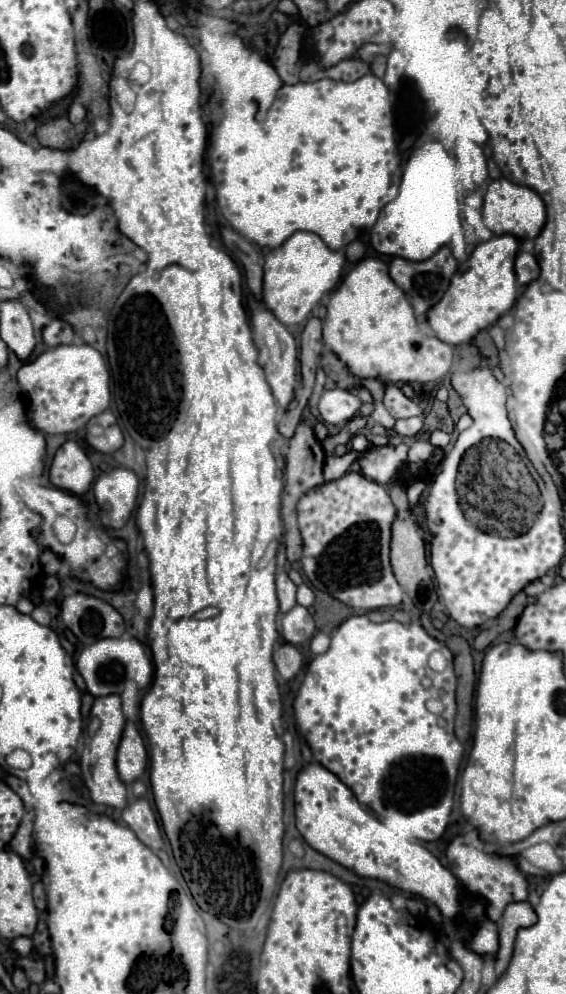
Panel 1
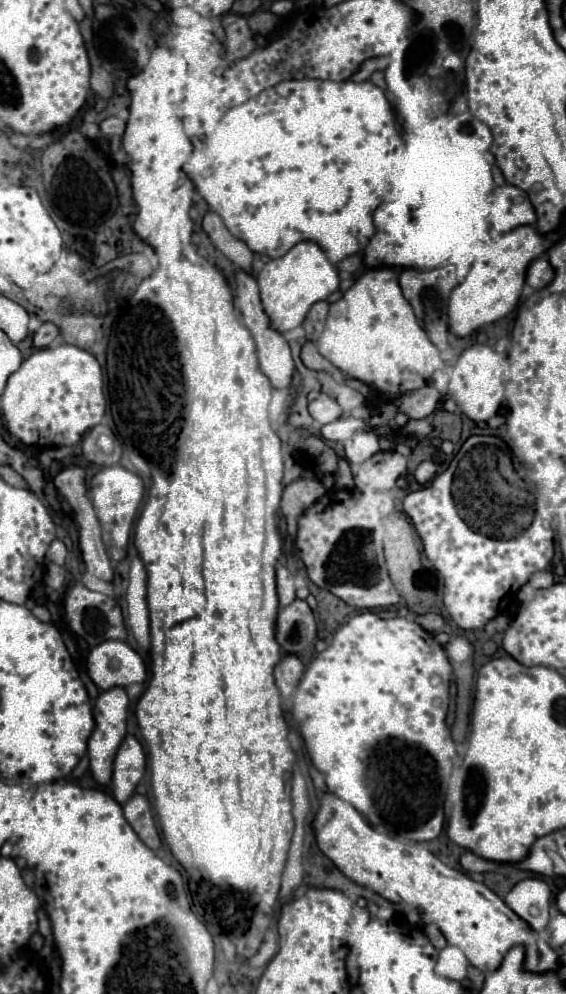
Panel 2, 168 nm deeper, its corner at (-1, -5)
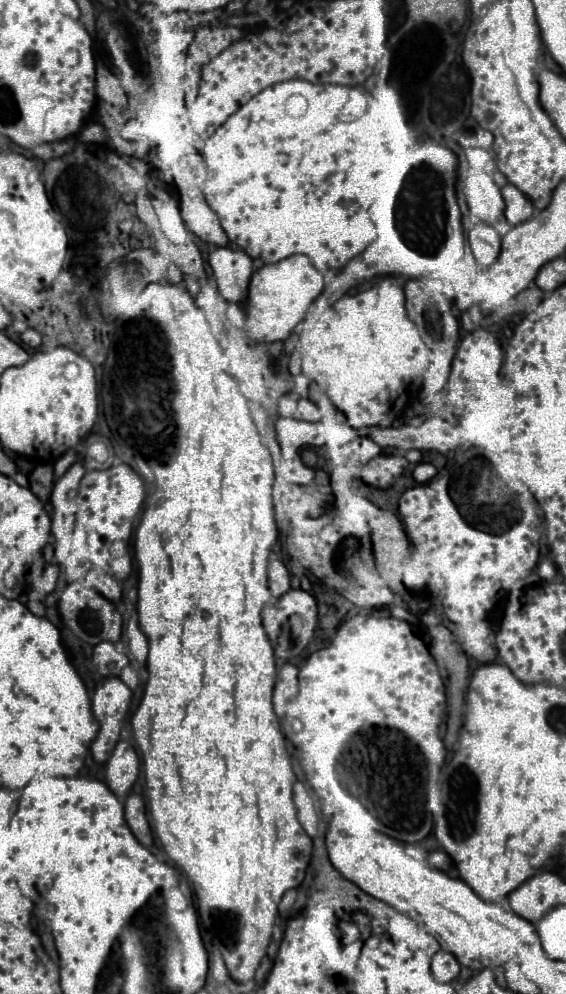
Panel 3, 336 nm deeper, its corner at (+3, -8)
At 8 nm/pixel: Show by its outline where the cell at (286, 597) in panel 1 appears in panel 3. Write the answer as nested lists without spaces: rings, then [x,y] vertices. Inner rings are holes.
[[[272,560],[268,564],[268,582],[270,582],[270,592],[274,598],[280,598],[290,590],[290,574],[282,562]]]

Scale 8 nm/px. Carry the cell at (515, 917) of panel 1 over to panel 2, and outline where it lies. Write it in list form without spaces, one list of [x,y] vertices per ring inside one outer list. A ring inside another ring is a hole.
[[[524,879],[516,883],[504,897],[504,903],[528,921],[536,931],[542,931],[550,921],[550,885],[542,879]]]

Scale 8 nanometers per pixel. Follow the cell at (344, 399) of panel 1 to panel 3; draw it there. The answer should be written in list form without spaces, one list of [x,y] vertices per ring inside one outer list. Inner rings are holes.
[[[302,398],[298,402],[298,410],[296,410],[296,416],[298,420],[306,420],[306,422],[318,422],[320,420],[320,410],[314,402],[310,402],[308,398]]]

